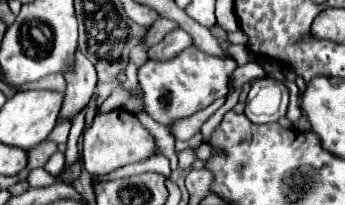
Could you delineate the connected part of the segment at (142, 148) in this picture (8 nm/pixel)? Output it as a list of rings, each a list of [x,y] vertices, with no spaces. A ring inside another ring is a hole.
[[[111,110],[105,114],[97,114],[93,120],[93,126],[83,134],[83,162],[85,170],[93,176],[105,176],[113,170],[143,162],[155,154],[155,138],[149,134],[149,130],[135,118],[133,112],[127,110]]]

